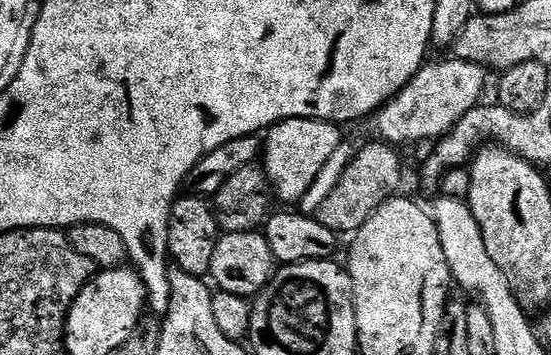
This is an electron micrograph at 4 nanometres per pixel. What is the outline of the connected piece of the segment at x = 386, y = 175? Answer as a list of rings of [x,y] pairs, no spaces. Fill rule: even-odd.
[[[373,140],[370,146],[356,151],[351,164],[339,180],[335,191],[337,202],[337,222],[335,229],[338,235],[349,236],[361,229],[362,224],[380,208],[388,198],[394,197],[401,186],[401,158],[388,142]]]

